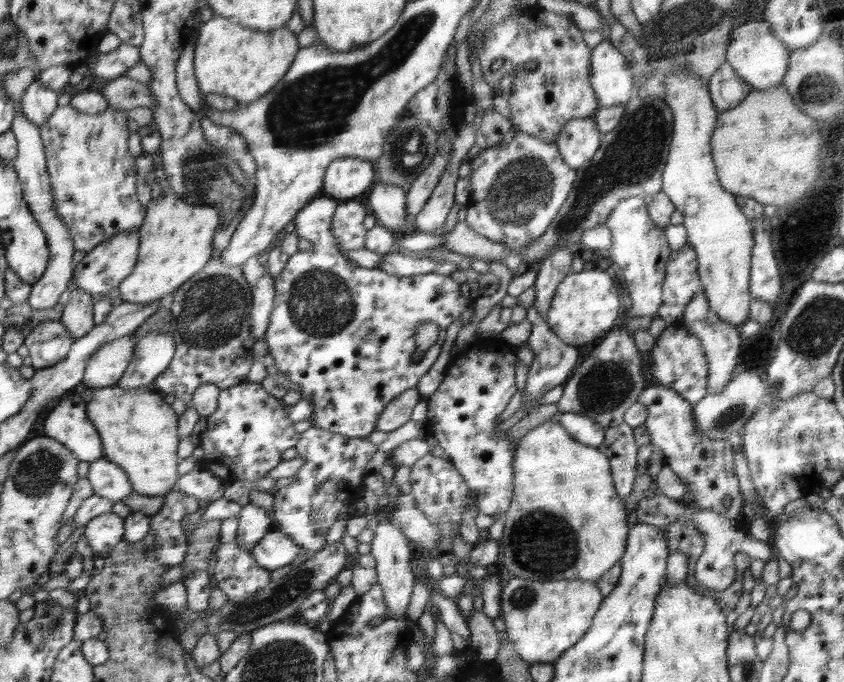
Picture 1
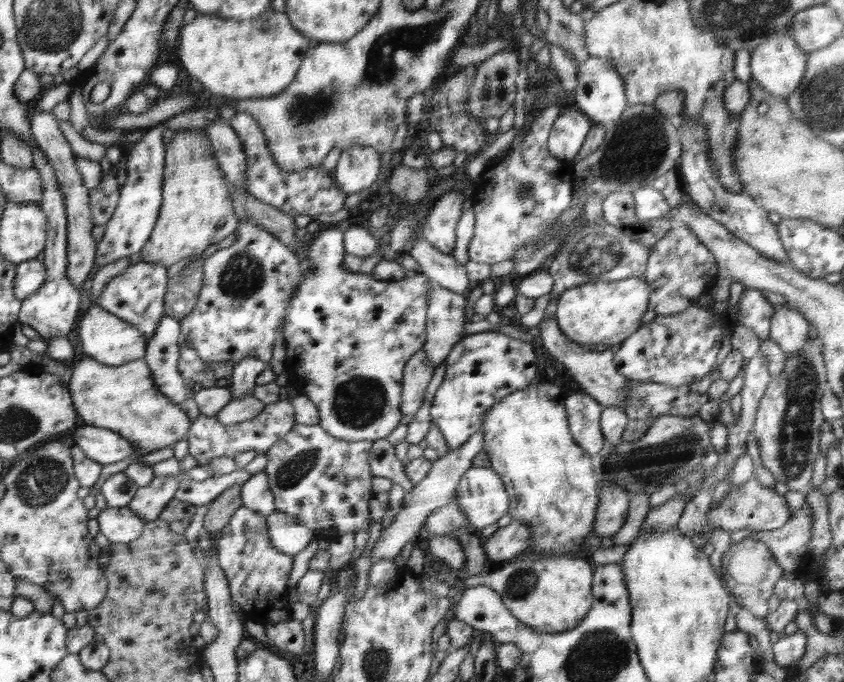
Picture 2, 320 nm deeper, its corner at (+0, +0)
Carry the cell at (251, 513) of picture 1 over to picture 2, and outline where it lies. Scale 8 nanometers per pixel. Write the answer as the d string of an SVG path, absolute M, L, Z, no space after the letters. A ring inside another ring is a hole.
M264 471L252 474L241 486L241 501L241 506L263 514L265 517L277 509Z

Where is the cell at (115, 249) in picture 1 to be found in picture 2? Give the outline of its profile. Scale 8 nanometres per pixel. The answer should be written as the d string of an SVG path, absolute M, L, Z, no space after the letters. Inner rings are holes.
M164 123L150 127L140 142L126 154L126 182L121 187L119 204L114 216L105 225L104 236L98 244L96 266L99 269L111 262L130 258L136 252L142 252L143 247L151 239L151 234L159 220L163 204L163 173L166 169L166 149L162 144L162 134L167 127Z

